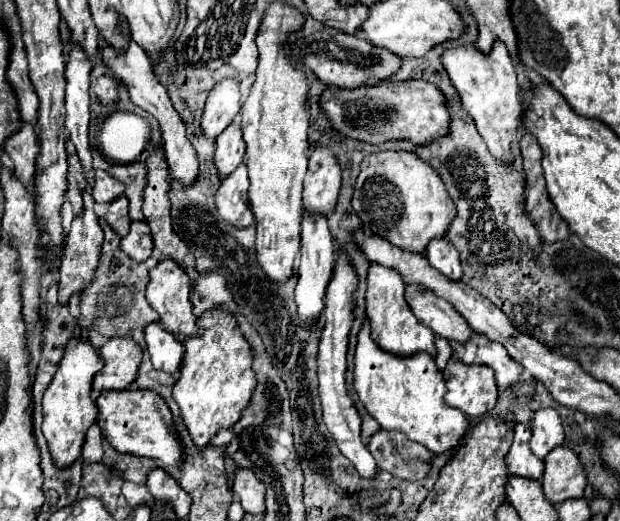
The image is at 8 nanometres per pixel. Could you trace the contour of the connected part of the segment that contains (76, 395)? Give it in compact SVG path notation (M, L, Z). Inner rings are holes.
M78 334L68 342L58 372L54 374L50 386L44 392L42 432L48 440L50 454L58 468L68 468L80 458L86 432L96 422L96 404L92 400L92 378L102 366L104 364L102 358L98 358L98 350L92 348L82 334Z

